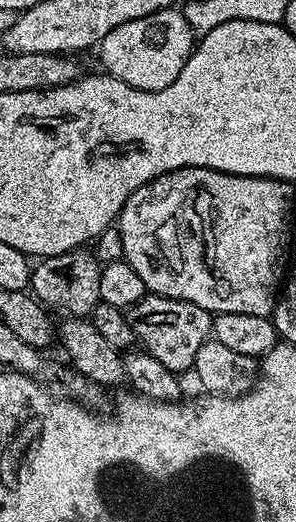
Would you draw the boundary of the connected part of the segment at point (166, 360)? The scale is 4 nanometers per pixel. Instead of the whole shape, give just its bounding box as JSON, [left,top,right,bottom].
[128,293,214,373]

